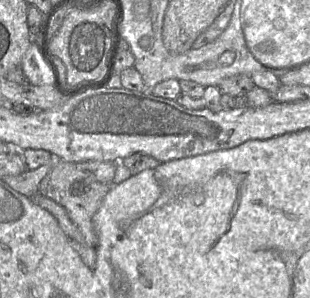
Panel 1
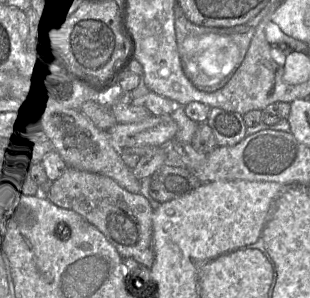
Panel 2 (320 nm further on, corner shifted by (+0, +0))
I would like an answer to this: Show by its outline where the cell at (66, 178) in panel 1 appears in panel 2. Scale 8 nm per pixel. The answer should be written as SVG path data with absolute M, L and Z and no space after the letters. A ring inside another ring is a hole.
M67 167L64 173L52 182L46 194L46 198L58 207L73 210L81 215L87 222L95 226L115 247L121 257L133 258L149 269L152 267L155 259L152 226L154 209L150 202L140 193L131 193L121 187L112 178L102 174Z

